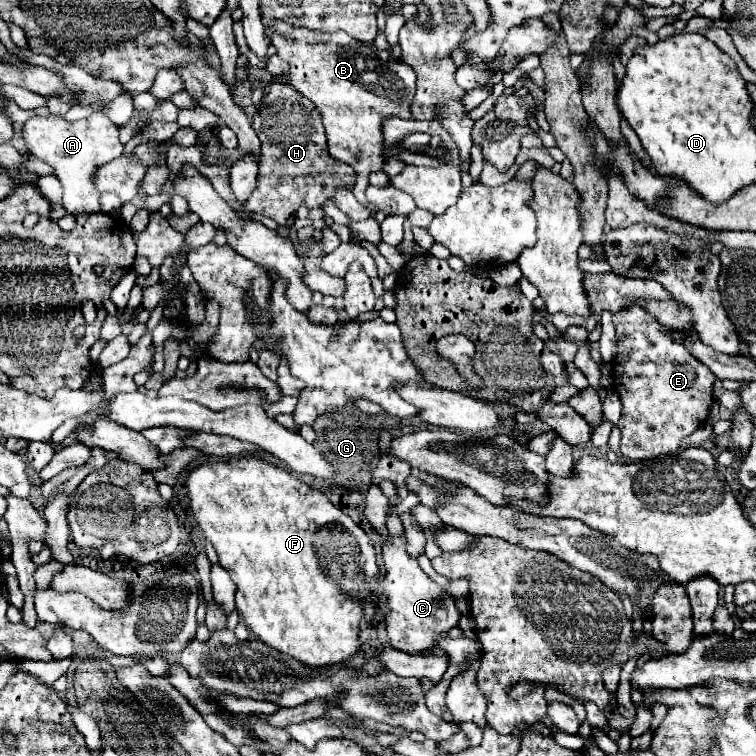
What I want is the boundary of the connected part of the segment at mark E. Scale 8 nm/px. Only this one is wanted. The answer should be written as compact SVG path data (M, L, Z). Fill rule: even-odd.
M632 304L616 312L612 320L618 338L614 390L622 400L622 416L616 424L622 434L620 452L632 462L674 454L682 440L708 420L716 376L684 344L670 340L670 328L662 326L646 308Z

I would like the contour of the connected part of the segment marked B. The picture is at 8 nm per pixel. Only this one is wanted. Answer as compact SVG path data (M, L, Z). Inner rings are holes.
M278 22L268 30L268 36L278 48L278 56L290 66L286 74L288 84L310 98L320 110L328 134L328 152L356 170L356 184L352 190L356 200L376 212L378 208L366 200L364 192L370 172L382 170L388 160L382 120L388 116L414 120L410 112L410 100L416 88L414 70L402 62L382 62L368 44L350 38L346 32L326 34ZM282 34L290 34L292 38L284 38Z

